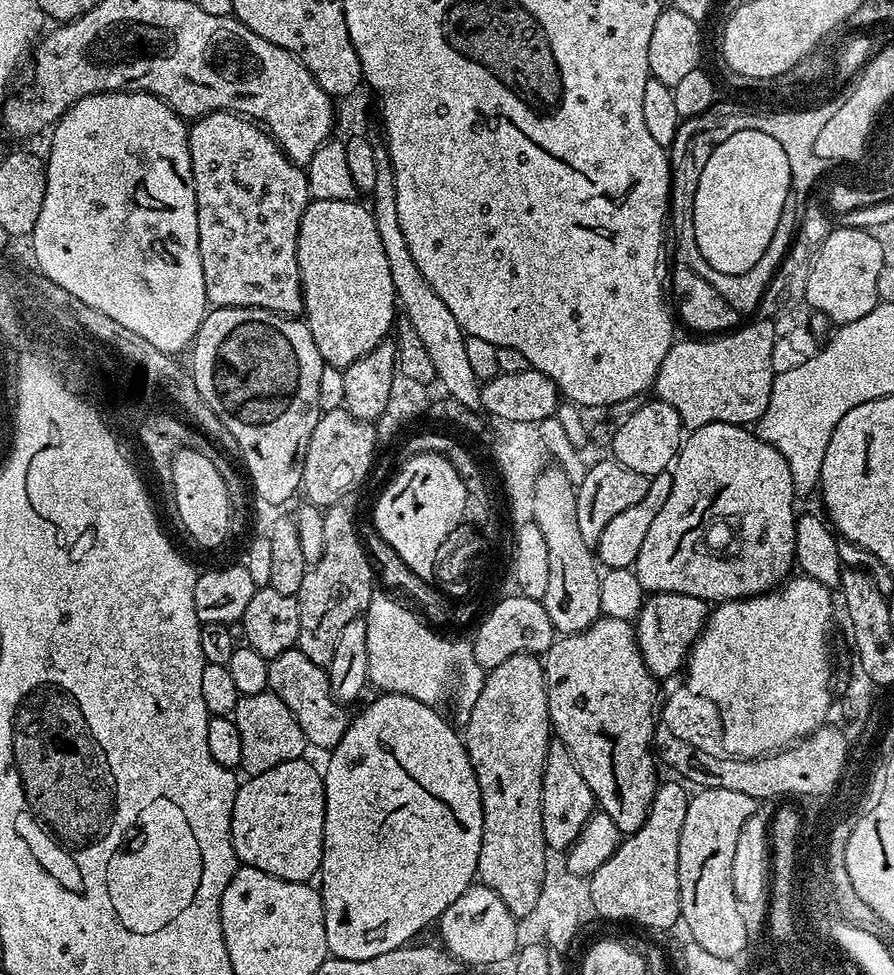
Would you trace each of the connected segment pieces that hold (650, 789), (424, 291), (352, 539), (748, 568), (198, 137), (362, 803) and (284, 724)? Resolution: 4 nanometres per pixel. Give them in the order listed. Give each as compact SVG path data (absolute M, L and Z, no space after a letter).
M601 615L586 630L553 640L542 663L548 722L555 739L570 750L599 811L614 818L620 833L637 832L658 787L654 755L658 680L644 665L635 627L622 618Z
M374 147L374 163L378 165L378 170L374 190L370 193L370 207L374 222L378 226L378 238L382 238L382 250L386 250L386 262L390 265L390 278L394 278L394 290L403 319L410 326L414 326L418 338L422 338L422 346L426 346L430 362L434 362L436 380L445 388L443 391L462 406L479 409L482 381L474 374L466 358L464 331L458 326L458 318L450 314L446 302L442 302L442 298L434 294L434 286L426 282L422 270L418 270L418 262L414 262L410 254L410 246L406 246L406 234L402 234L402 222L398 222L398 190L387 147Z
M343 503L333 504L324 512L322 530L326 534L326 546L322 558L305 571L298 593L302 610L302 626L298 630L298 647L314 666L327 669L334 658L334 645L346 622L357 619L367 609L374 591L374 569L364 550L361 533L356 532L352 512Z
M714 422L693 428L683 437L670 471L670 494L662 502L662 510L654 514L634 565L645 593L677 592L706 602L742 600L746 596L765 595L793 575L798 497L790 466L779 450L747 427Z
M208 112L205 116L199 117L188 129L188 153L192 159L192 181L198 210L198 250L202 258L202 278L206 282L206 298L209 305L218 308L265 308L271 312L279 312L281 316L299 317L304 310L304 290L300 287L300 267L296 255L302 214L310 203L307 171L289 160L287 154L280 149L280 145L257 121L234 112Z
M380 694L360 713L351 717L342 742L331 749L328 765L323 765L326 814L324 815L324 853L318 873L318 891L324 899L324 925L326 942L331 955L336 958L374 958L395 948L405 947L415 941L427 924L435 925L447 910L477 879L478 854L482 850L482 798L478 790L478 778L470 766L468 752L464 748L461 733L456 732L439 716L437 709L402 694Z
M267 691L241 696L234 719L242 738L240 768L246 770L248 776L266 774L266 770L274 770L274 766L282 766L282 762L299 760L305 755L306 741L302 726L298 726L298 718L290 714L290 706L286 706L286 702L282 702L276 693Z

